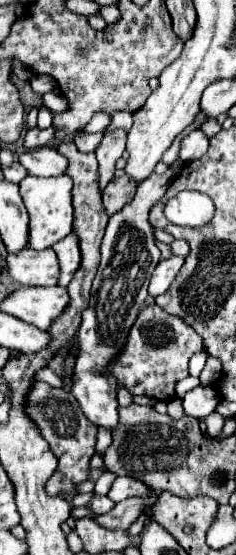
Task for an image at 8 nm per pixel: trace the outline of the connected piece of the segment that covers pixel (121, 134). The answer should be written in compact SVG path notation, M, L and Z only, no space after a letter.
M117 129L117 131L105 133L101 145L97 147L95 153L97 153L97 161L99 161L99 191L103 191L107 187L107 183L113 179L115 163L125 151L125 141L127 141L125 131Z

